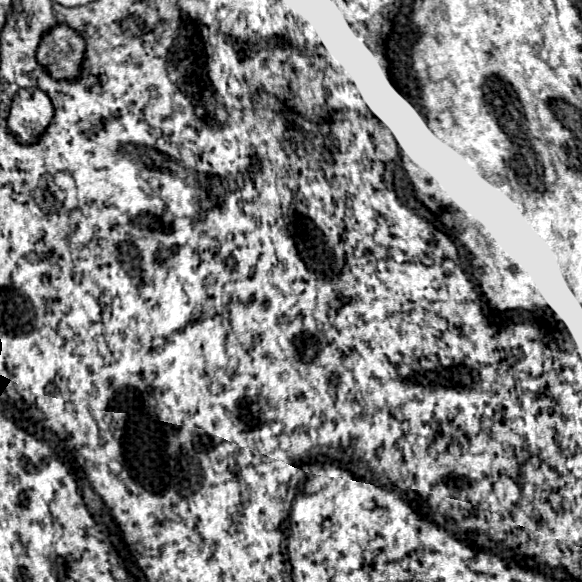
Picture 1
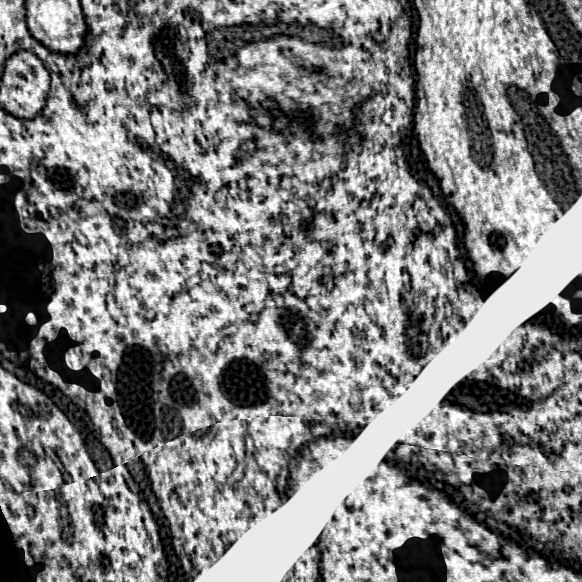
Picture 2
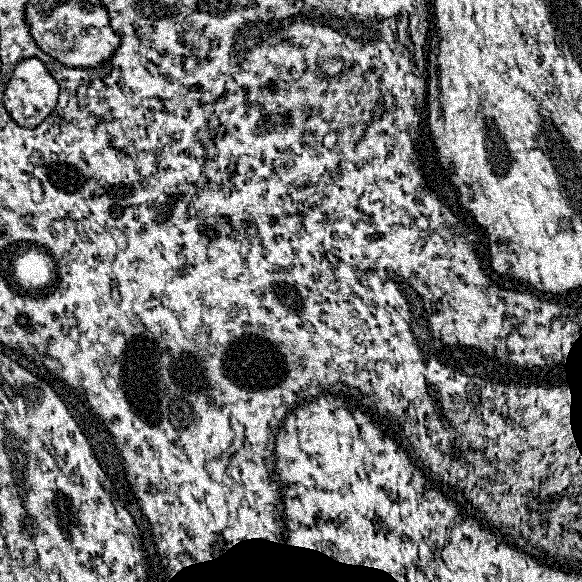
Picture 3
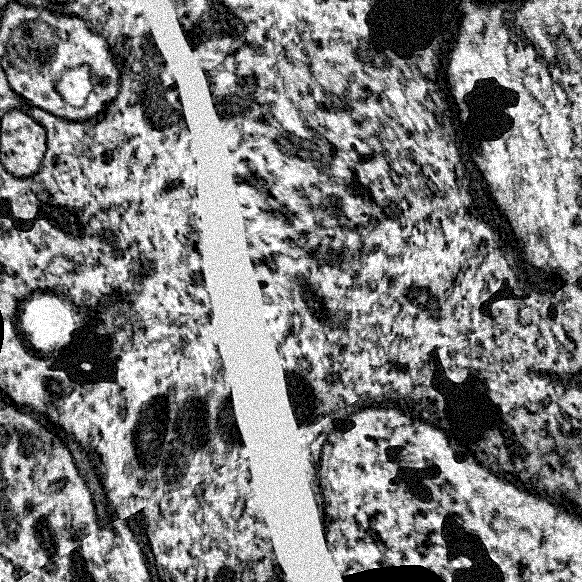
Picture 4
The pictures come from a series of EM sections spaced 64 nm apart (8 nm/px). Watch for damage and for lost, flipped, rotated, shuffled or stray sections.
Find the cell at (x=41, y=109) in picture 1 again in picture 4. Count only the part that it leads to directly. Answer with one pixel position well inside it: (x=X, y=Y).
(x=23, y=143)

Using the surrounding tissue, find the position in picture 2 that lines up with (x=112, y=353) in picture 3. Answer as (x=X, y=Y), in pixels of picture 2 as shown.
(x=112, y=369)

